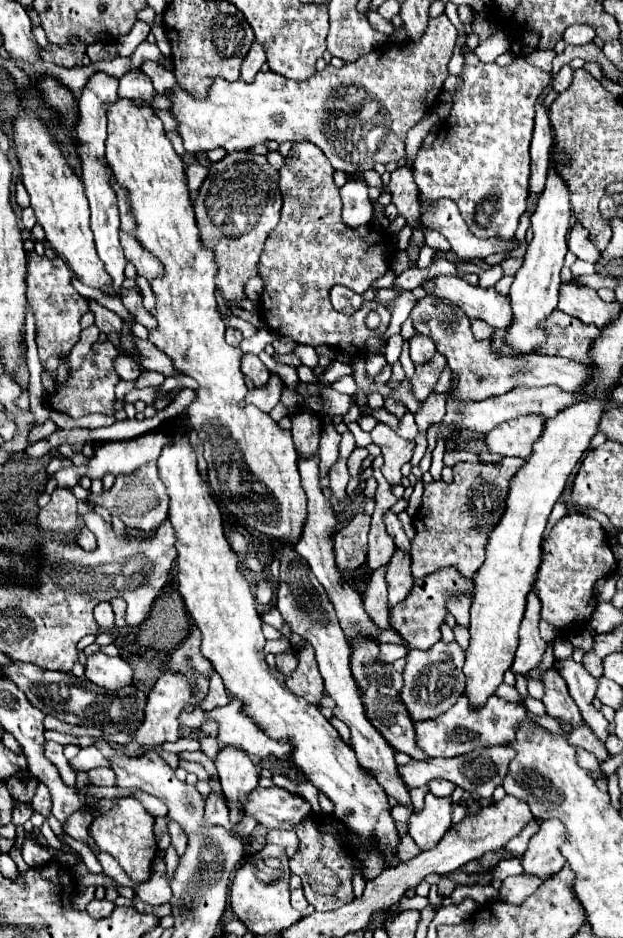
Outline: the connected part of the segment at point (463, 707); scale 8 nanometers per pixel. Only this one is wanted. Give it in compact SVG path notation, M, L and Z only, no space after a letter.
M496 695L488 699L488 703L472 711L468 707L468 699L460 697L456 705L452 705L444 715L436 719L426 719L426 721L414 721L416 729L416 741L418 747L428 755L428 757L458 757L462 753L468 753L478 747L492 747L492 745L506 745L516 739L516 729L522 721L526 721L526 709L518 703L508 703Z

